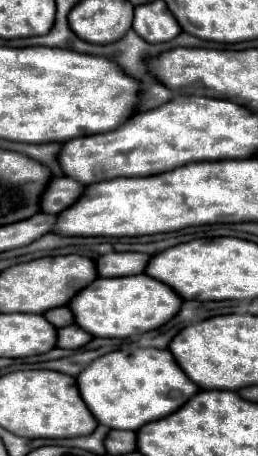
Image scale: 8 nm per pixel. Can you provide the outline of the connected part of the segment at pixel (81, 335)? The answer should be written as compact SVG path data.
M69 325L69 327L59 329L57 345L59 345L61 349L81 349L81 347L85 347L91 339L93 339L93 335L85 333L79 325Z

